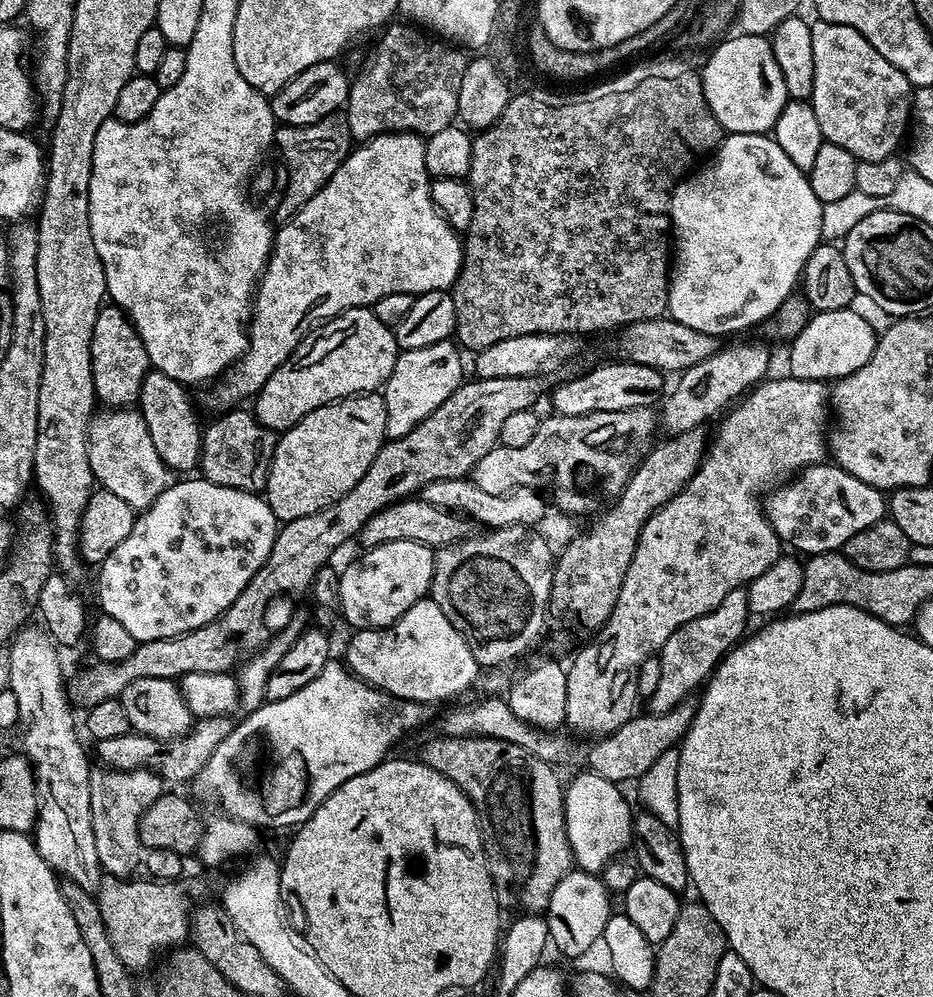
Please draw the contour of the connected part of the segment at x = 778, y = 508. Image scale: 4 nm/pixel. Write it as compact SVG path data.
M821 462L772 489L762 507L780 541L810 557L841 551L858 530L866 530L866 526L885 519L886 496L881 489L862 482L862 478L854 478L854 474L836 467L835 463Z

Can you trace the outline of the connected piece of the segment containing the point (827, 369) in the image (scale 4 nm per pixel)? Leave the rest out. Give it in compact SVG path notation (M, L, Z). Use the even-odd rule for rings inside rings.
M849 306L842 310L826 310L825 312L816 312L809 315L806 326L795 336L787 345L788 348L788 369L787 371L794 378L799 380L822 380L825 382L835 382L854 374L870 358L876 349L878 339L877 329L872 329L872 324L860 312L855 312L855 307Z

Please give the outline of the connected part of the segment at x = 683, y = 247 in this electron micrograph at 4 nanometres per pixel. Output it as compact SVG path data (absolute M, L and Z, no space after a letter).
M734 133L728 134L721 139L720 143L716 145L714 151L711 153L710 159L707 161L708 165L705 166L701 172L693 171L691 174L685 175L684 179L676 185L676 189L672 191L672 211L670 213L670 232L674 237L674 259L670 264L670 279L668 282L668 311L667 315L673 320L682 322L682 326L690 326L690 330L702 330L702 334L710 334L717 338L725 338L731 332L740 332L743 328L752 328L755 324L763 325L771 316L778 310L778 306L782 306L782 302L786 297L793 295L795 286L797 287L798 281L801 279L804 267L806 266L806 258L810 258L810 254L814 249L822 243L820 231L822 230L822 210L824 205L821 204L818 198L814 198L814 190L810 190L810 182L807 175L798 166L794 166L794 162L790 162L790 158L786 158L786 150L782 150L782 146L778 146L778 142L768 134L760 135L758 133Z

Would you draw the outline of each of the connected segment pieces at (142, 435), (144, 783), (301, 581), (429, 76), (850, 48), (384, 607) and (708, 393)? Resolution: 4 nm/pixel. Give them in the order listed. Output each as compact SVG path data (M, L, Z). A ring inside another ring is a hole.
M132 406L100 411L88 423L88 461L92 479L101 489L122 498L132 509L146 509L168 487L170 470L162 458L158 458L158 450L154 450L154 442L150 442L150 430L146 430L140 411Z
M97 767L90 778L90 818L94 826L94 850L98 850L101 869L112 878L128 878L142 864L142 845L138 826L145 810L164 795L165 781L146 768L118 772Z
M541 374L538 376L519 376L518 378L479 378L469 379L461 384L434 414L430 414L410 434L402 434L402 438L397 440L389 439L378 450L374 462L370 462L370 470L362 474L362 478L338 502L318 510L314 514L306 514L306 518L294 518L293 520L279 525L274 547L270 549L270 558L250 578L246 590L234 598L234 602L214 622L206 622L206 626L198 626L198 630L190 630L186 634L178 634L174 638L154 638L153 640L141 640L137 643L134 654L130 658L122 658L122 662L105 664L103 662L92 662L89 668L84 668L76 676L76 685L71 685L70 700L73 705L81 704L81 709L93 708L98 702L115 700L130 686L130 682L138 682L138 678L166 678L167 680L179 681L180 677L186 674L222 674L239 669L240 665L257 652L270 639L268 632L268 607L275 602L279 596L305 596L309 595L312 587L312 580L316 576L319 568L325 567L328 560L347 540L355 541L359 537L364 524L378 510L387 507L388 504L397 504L399 500L409 499L413 494L419 493L420 489L425 488L430 482L439 480L459 480L467 477L472 468L490 454L490 450L500 444L502 425L510 414L518 414L518 410L529 410L533 407L532 403L540 395L547 393L553 387L554 380L551 375Z
M389 23L379 33L380 41L372 57L365 62L364 69L354 76L348 89L346 115L353 141L373 140L383 132L415 132L417 136L427 138L438 134L438 130L453 127L457 119L458 90L462 87L462 74L466 74L469 57L459 47L425 34L411 23L396 23Z
M816 18L811 21L810 47L814 49L814 86L810 103L814 115L818 118L818 130L822 130L825 141L834 146L842 146L842 150L850 150L850 154L858 162L878 162L882 158L893 155L896 147L904 140L904 131L908 128L908 120L914 116L914 89L912 83L854 26L842 26L838 22L826 22Z
M386 542L359 553L353 564L340 572L338 612L353 629L389 628L410 606L429 595L436 557L422 542Z
M740 342L730 347L724 346L710 358L692 366L679 375L674 392L667 393L661 403L660 426L665 433L677 436L688 429L703 427L706 420L717 416L730 404L738 400L746 391L754 388L767 377L770 366L770 352L760 342Z

